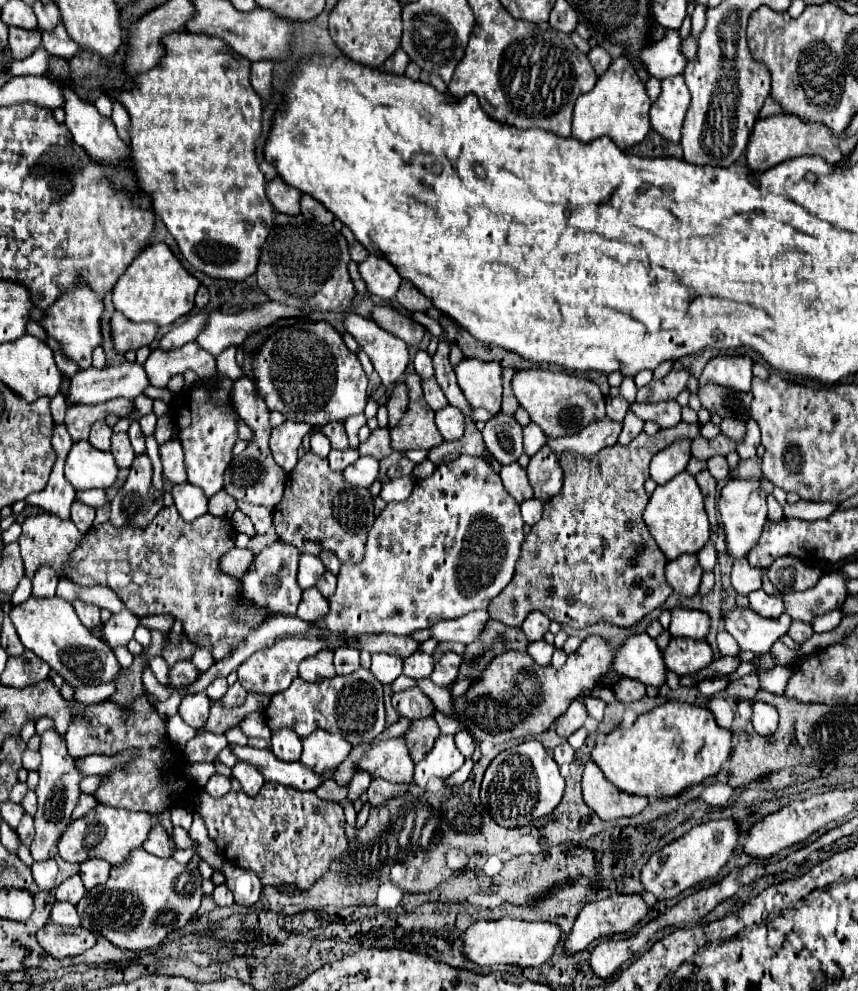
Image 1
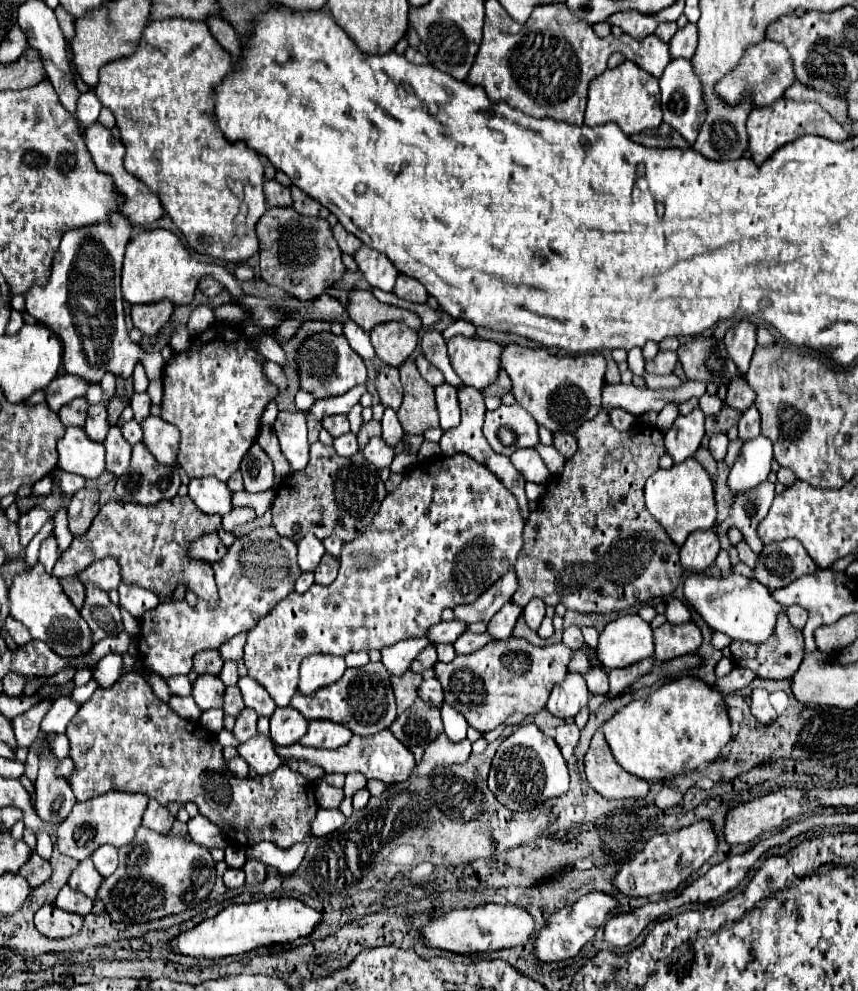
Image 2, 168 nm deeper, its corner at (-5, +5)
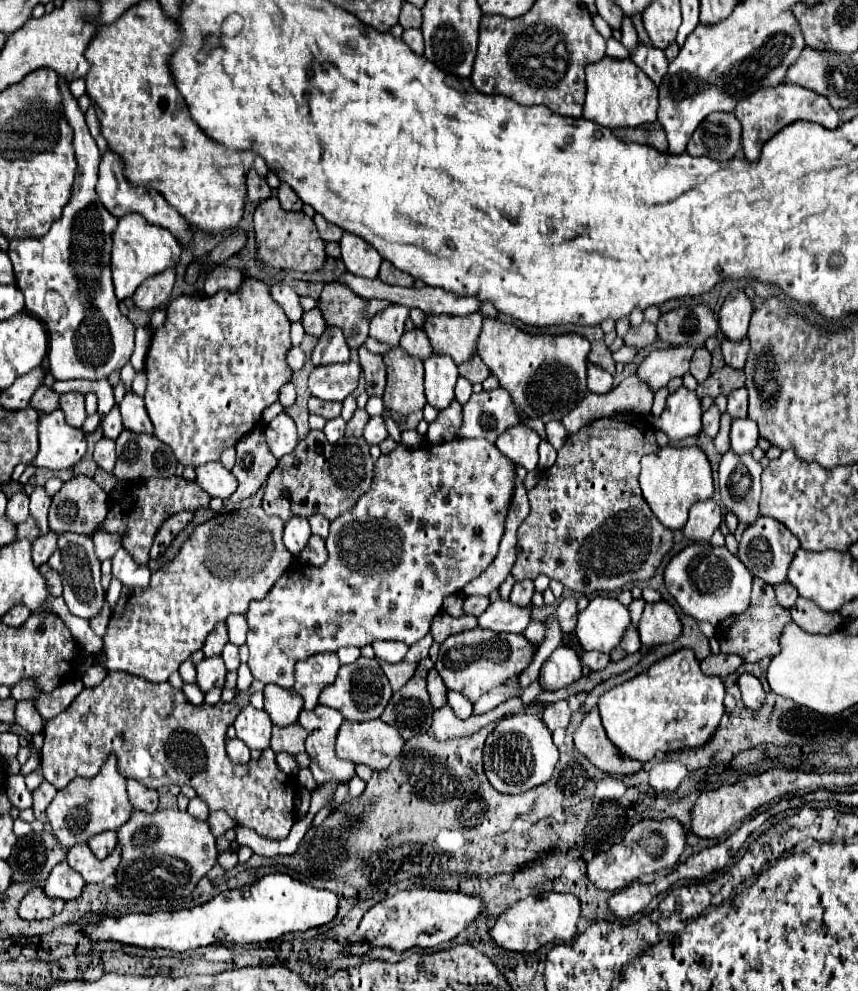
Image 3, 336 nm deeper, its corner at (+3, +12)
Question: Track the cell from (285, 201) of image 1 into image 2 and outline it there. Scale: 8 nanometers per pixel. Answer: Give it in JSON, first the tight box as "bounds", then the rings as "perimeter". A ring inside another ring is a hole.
{"bounds":[263,179,293,207],"perimeter":[[[275,179],[273,181],[265,181],[263,189],[265,189],[265,199],[267,199],[269,207],[291,207],[293,205],[291,189],[283,187]]]}

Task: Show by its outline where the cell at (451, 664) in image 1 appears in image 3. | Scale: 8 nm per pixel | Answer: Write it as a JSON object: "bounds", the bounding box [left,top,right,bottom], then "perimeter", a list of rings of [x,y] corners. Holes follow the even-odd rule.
{"bounds":[479,598,533,632],"perimeter":[[[497,598],[489,608],[479,616],[479,626],[495,632],[523,632],[531,622],[533,604],[521,608],[509,600]]]}

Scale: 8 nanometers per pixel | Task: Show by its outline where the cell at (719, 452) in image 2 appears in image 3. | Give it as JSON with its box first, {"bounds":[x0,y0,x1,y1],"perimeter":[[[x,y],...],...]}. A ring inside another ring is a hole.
{"bounds":[703,404,721,438],"perimeter":[[[711,404],[705,412],[703,412],[703,434],[715,438],[717,432],[719,432],[719,418],[721,418],[721,412],[715,404]]]}

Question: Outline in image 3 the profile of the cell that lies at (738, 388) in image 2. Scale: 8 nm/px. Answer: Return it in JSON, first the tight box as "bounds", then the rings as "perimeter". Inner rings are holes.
{"bounds":[721,338,749,368],"perimeter":[[[745,338],[745,340],[741,340],[741,344],[733,344],[731,340],[723,340],[721,350],[723,350],[725,364],[729,364],[733,368],[743,368],[745,358],[747,358],[747,350],[749,350],[749,340]]]}

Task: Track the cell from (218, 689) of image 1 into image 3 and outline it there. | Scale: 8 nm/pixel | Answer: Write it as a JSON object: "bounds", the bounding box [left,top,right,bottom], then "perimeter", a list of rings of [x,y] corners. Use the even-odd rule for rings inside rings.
{"bounds":[221,642,241,670],"perimeter":[[[227,642],[227,646],[223,648],[221,658],[225,660],[227,670],[237,670],[239,664],[241,664],[241,662],[239,662],[239,648],[237,648],[235,644],[231,644],[231,642]]]}

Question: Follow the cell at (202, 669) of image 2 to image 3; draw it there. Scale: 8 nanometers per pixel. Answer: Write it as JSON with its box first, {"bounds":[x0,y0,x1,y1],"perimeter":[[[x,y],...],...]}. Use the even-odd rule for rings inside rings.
{"bounds":[203,620,229,656],"perimeter":[[[225,620],[221,624],[217,624],[217,628],[207,636],[207,642],[203,646],[203,652],[205,656],[219,656],[223,646],[229,642],[229,636],[227,636],[227,628],[225,628]]]}

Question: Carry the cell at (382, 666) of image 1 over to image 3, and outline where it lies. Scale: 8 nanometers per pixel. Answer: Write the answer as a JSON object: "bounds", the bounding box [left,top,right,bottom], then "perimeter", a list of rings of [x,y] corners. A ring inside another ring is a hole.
{"bounds":[371,640,407,662],"perimeter":[[[379,640],[371,644],[375,650],[375,656],[385,660],[385,662],[401,662],[407,654],[407,644],[401,642],[393,642],[393,640]]]}

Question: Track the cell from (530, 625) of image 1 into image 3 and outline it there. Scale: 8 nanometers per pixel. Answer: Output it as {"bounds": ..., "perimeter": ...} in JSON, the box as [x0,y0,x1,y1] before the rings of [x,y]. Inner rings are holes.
{"bounds":[509,580,535,606],"perimeter":[[[521,580],[521,582],[515,582],[511,594],[509,594],[509,600],[517,606],[527,606],[531,604],[531,596],[535,592],[535,586],[531,580]]]}

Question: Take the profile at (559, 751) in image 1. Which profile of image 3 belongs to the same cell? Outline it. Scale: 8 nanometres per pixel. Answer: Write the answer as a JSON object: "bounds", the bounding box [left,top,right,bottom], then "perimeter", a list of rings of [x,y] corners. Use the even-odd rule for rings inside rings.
{"bounds":[543,700,571,746],"perimeter":[[[557,700],[549,706],[545,706],[545,710],[543,710],[543,722],[551,730],[557,746],[561,746],[565,740],[565,728],[569,724],[569,718],[571,718],[571,708],[569,708],[567,700]]]}

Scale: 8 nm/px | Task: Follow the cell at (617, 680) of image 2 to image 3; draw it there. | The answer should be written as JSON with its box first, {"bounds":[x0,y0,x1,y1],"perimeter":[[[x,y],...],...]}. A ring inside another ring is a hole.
{"bounds":[611,624,641,660],"perimeter":[[[631,624],[631,626],[629,626],[629,632],[625,632],[625,638],[621,638],[621,644],[619,644],[617,648],[613,648],[611,660],[621,660],[621,658],[625,658],[627,654],[639,652],[639,648],[641,648],[639,634],[637,634],[635,624]]]}

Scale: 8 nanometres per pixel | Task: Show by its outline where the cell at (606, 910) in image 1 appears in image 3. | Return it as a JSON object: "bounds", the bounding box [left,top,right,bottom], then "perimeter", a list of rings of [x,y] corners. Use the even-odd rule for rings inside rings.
{"bounds":[489,892,581,952],"perimeter":[[[547,892],[545,896],[527,896],[517,900],[507,908],[495,924],[489,928],[489,938],[497,946],[511,952],[535,952],[537,948],[555,942],[555,940],[573,940],[577,930],[577,920],[581,916],[581,904],[573,894]]]}

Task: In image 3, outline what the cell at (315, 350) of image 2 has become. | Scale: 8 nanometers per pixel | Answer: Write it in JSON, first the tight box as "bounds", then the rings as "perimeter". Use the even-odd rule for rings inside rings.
{"bounds":[311,326,349,366],"perimeter":[[[331,326],[325,328],[325,332],[321,334],[313,350],[311,360],[315,366],[337,364],[337,362],[349,360],[349,346],[345,342],[345,334],[341,332],[341,328],[331,328]]]}

